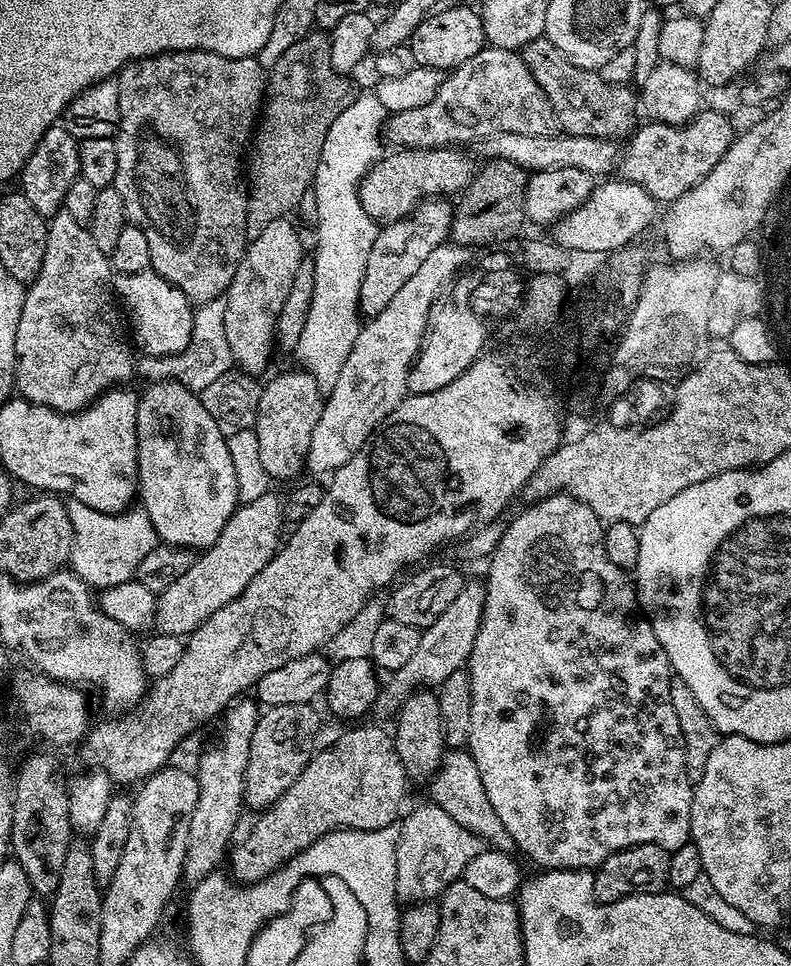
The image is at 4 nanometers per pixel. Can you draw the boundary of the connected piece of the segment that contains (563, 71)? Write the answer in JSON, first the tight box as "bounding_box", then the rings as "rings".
{"bounding_box":[522,38,638,141],"rings":[[[546,38],[530,41],[522,57],[530,74],[534,74],[534,82],[542,86],[561,133],[619,141],[637,127],[638,96],[633,89],[631,92],[628,84],[602,82],[599,71],[574,66],[574,62],[565,58],[562,50]]]}

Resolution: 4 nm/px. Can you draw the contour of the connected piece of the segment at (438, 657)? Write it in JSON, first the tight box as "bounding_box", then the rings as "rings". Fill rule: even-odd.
{"bounding_box":[388,583,484,698],"rings":[[[465,583],[463,590],[446,606],[442,614],[430,627],[420,633],[418,650],[410,657],[398,671],[391,673],[388,688],[397,698],[410,695],[413,690],[424,690],[429,686],[439,686],[450,678],[450,674],[461,671],[467,665],[468,654],[474,646],[474,638],[478,638],[478,630],[484,613],[484,585],[483,583]]]}

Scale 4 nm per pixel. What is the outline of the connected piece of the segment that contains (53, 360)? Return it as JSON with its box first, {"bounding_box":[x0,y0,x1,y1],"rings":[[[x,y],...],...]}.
{"bounding_box":[14,210,134,412],"rings":[[[63,210],[48,220],[46,258],[42,258],[42,270],[27,285],[24,293],[14,350],[15,391],[23,399],[59,412],[80,412],[108,389],[127,385],[132,376],[134,344],[126,331],[126,324],[114,295],[114,273],[109,257],[98,250],[87,227],[74,222],[74,218],[70,218],[70,214]]]}

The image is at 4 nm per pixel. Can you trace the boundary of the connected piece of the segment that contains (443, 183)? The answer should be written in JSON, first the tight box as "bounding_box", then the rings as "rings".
{"bounding_box":[360,146,478,226],"rings":[[[452,146],[410,148],[396,150],[393,151],[393,156],[385,155],[377,159],[360,183],[362,210],[366,210],[366,214],[370,214],[370,218],[375,220],[377,225],[383,226],[403,220],[429,194],[439,194],[444,198],[455,197],[467,188],[478,171],[478,164],[462,152],[465,151]]]}

